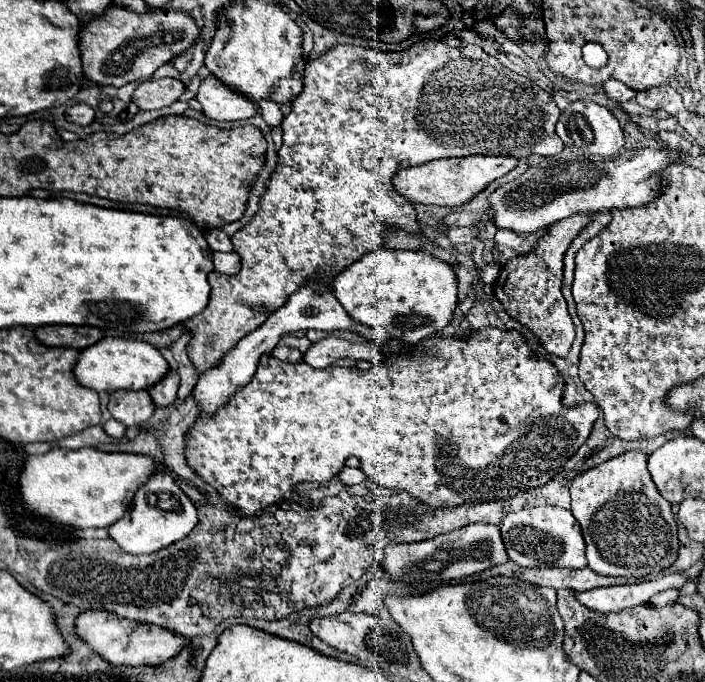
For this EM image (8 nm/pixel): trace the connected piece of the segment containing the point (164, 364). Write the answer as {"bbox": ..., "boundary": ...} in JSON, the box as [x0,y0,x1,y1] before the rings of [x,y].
{"bbox":[74,337,170,391],"boundary":[[[104,337],[102,341],[90,345],[90,349],[80,351],[80,359],[74,367],[74,375],[80,385],[94,391],[118,391],[118,389],[150,389],[170,371],[168,361],[162,353],[146,341],[122,339],[122,337]]]}

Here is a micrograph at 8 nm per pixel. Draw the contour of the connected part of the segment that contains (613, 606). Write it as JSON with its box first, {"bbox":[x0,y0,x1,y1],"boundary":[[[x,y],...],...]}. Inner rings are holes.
{"bbox":[576,573,686,613],"boundary":[[[668,573],[660,579],[654,581],[644,581],[644,583],[632,583],[632,585],[614,585],[614,587],[598,587],[592,591],[582,591],[576,593],[576,599],[582,605],[588,605],[590,609],[596,609],[600,613],[612,613],[612,611],[622,611],[628,607],[644,605],[650,601],[652,595],[676,587],[680,589],[686,583],[686,575],[682,573]]]}

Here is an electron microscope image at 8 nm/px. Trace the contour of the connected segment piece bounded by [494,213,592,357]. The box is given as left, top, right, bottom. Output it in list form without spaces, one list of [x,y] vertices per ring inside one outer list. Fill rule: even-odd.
[[[566,217],[566,221],[558,221],[552,225],[544,237],[538,239],[536,247],[528,255],[514,257],[502,266],[498,281],[494,283],[494,295],[502,303],[504,311],[526,325],[542,343],[542,347],[556,357],[566,357],[572,343],[574,343],[574,323],[568,315],[566,301],[562,297],[562,267],[564,267],[564,253],[574,241],[574,237],[592,221],[592,217]]]

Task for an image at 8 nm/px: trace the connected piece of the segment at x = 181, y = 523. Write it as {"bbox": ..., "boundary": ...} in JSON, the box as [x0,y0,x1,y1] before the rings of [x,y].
{"bbox":[110,473,198,553],"boundary":[[[156,473],[146,485],[142,485],[132,501],[130,513],[120,521],[110,525],[110,537],[128,553],[152,553],[164,549],[180,539],[184,539],[198,525],[196,505],[186,497],[186,493],[176,485],[174,477],[168,473]]]}

